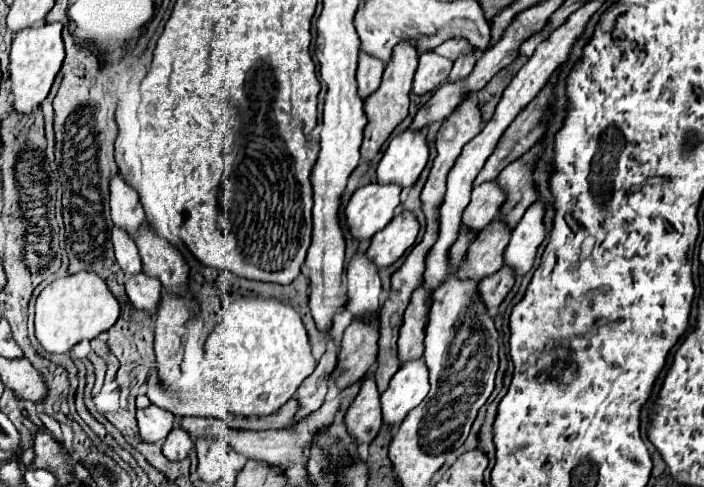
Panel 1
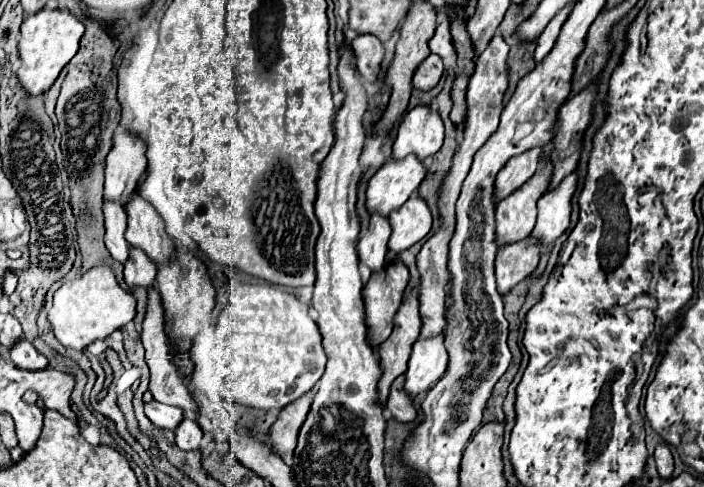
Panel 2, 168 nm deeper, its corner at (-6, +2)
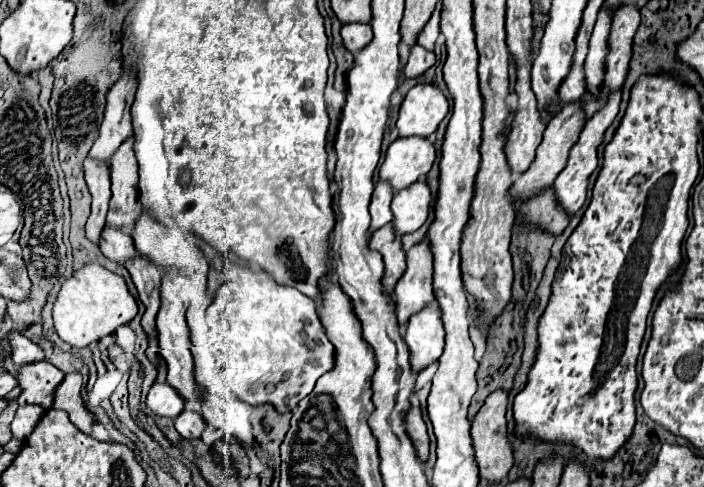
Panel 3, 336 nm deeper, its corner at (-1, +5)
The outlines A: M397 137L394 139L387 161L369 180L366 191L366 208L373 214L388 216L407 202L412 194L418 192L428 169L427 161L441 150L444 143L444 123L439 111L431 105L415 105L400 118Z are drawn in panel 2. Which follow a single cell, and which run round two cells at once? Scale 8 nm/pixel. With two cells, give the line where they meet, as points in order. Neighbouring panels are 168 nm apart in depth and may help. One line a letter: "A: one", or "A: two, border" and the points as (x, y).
A: two, border (389, 154), (400, 159), (406, 154), (413, 153), (426, 163)

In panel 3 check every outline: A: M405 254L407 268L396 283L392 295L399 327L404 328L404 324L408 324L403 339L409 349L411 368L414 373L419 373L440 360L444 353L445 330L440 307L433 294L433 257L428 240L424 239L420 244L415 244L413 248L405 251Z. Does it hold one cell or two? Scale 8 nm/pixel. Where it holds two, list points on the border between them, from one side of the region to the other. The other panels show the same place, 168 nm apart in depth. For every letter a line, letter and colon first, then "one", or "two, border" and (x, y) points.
A: two, border (434, 301), (430, 301), (413, 314), (407, 322)

